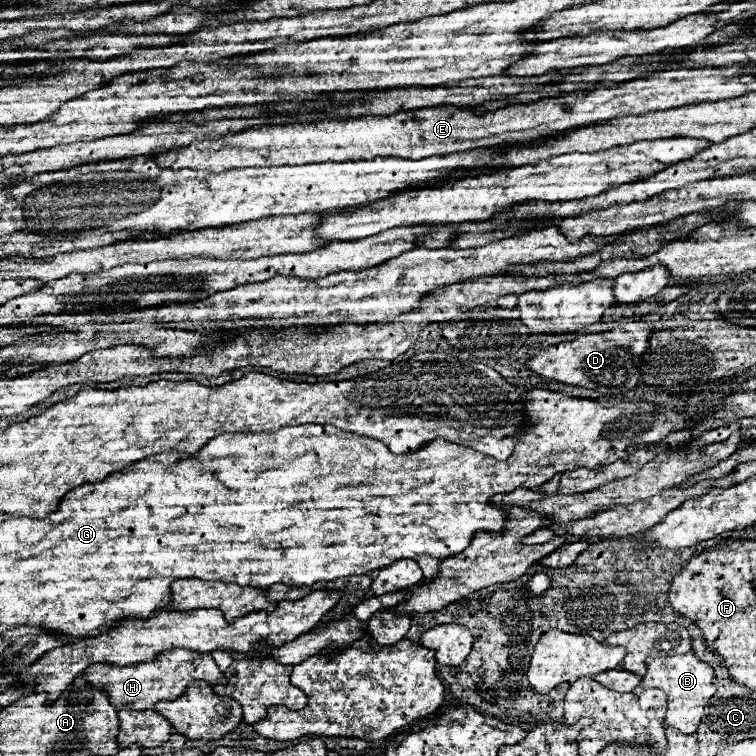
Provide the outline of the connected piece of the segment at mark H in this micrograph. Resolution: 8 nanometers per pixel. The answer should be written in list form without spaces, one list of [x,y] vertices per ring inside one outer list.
[[[172,648],[172,652],[164,652],[158,660],[146,664],[132,664],[132,666],[114,666],[114,664],[92,664],[82,674],[86,682],[104,690],[114,708],[132,708],[132,710],[152,710],[152,706],[160,700],[176,700],[190,682],[204,680],[210,684],[226,684],[224,674],[218,670],[214,658],[210,654],[192,652],[186,648]]]

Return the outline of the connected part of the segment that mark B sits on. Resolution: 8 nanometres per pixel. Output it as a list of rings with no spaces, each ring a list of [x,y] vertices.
[[[692,652],[682,654],[682,656],[666,656],[666,658],[650,658],[646,660],[646,674],[642,676],[642,682],[634,690],[636,694],[646,690],[646,688],[660,688],[668,696],[668,706],[666,706],[666,716],[662,720],[664,726],[672,726],[680,730],[682,734],[694,734],[702,716],[708,700],[716,694],[714,686],[714,672],[712,666],[698,660]]]

